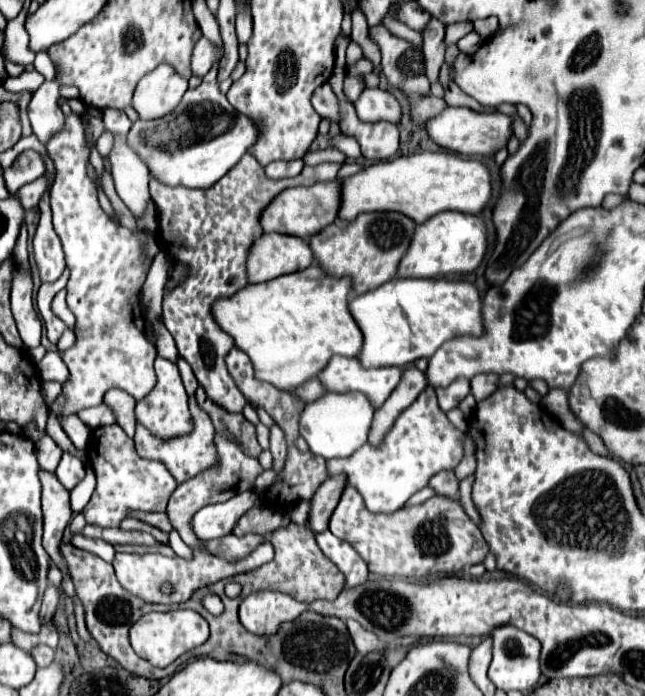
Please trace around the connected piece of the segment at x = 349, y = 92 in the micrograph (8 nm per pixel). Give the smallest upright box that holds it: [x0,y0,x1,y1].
[344,57,374,103]

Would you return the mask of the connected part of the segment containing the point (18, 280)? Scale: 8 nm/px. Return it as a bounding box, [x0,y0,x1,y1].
[12,271,42,349]

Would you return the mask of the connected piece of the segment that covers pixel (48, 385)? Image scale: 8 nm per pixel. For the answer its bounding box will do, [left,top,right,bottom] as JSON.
[42,381,62,405]

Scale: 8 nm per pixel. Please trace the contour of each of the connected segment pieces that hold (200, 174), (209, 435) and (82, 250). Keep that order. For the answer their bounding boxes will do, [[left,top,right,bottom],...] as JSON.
[[128,61,258,189],[134,399,218,483],[46,115,160,415]]

